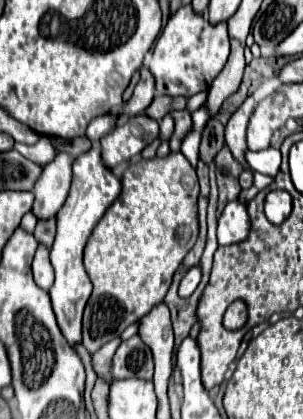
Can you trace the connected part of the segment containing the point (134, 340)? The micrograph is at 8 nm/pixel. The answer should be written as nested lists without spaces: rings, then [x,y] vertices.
[[[132,336],[122,342],[112,358],[112,376],[114,378],[142,378],[152,380],[152,352],[140,340],[140,336]]]

